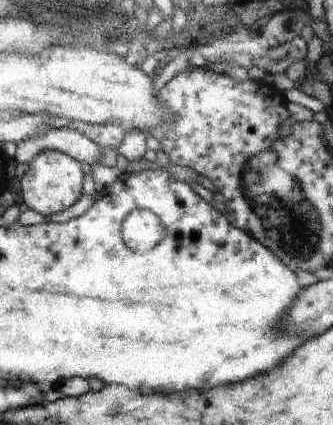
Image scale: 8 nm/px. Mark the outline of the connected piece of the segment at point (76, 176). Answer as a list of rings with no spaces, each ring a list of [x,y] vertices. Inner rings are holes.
[[[43,150],[28,163],[28,169],[20,180],[19,203],[23,208],[36,210],[48,218],[54,212],[70,208],[80,198],[82,178],[82,168],[75,158],[60,151]]]

